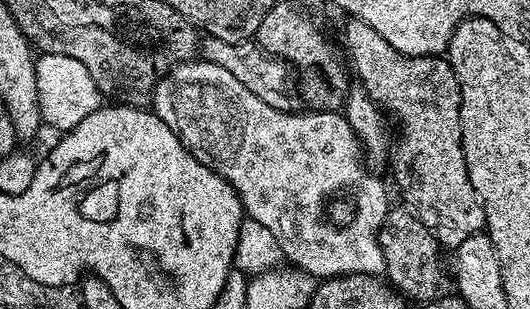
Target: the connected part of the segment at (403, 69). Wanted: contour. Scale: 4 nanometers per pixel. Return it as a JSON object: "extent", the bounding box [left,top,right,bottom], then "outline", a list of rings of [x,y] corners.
{"extent":[346,18,486,249],"outline":[[[347,18],[346,51],[353,74],[362,81],[361,88],[383,111],[394,115],[402,122],[402,140],[395,142],[388,159],[389,170],[394,170],[394,183],[402,194],[401,202],[413,211],[443,248],[456,249],[468,237],[479,234],[485,228],[486,218],[476,189],[468,177],[466,162],[462,156],[462,130],[460,129],[460,85],[449,58],[442,55],[412,57],[392,49],[372,25]]]}

